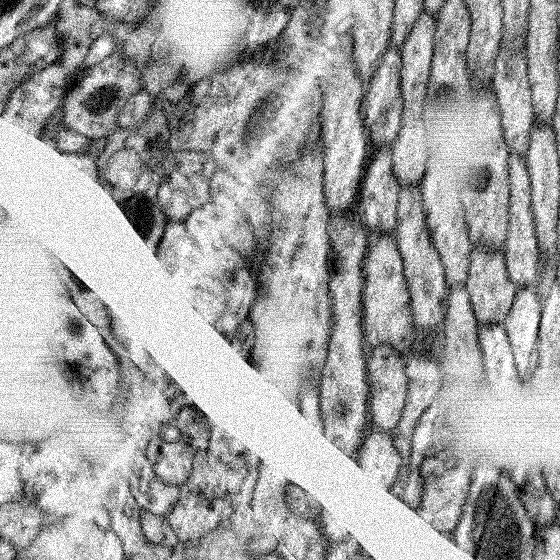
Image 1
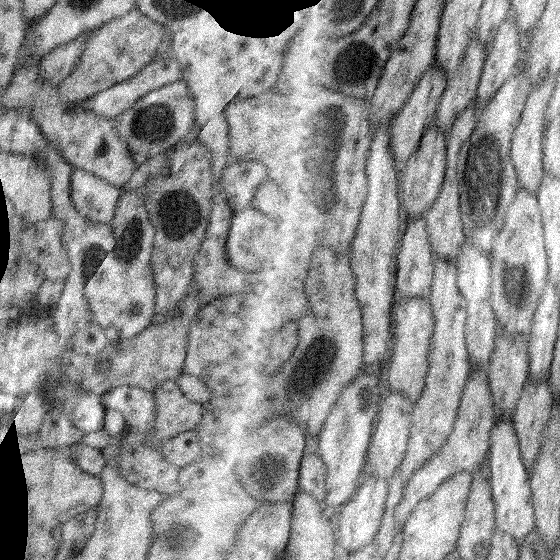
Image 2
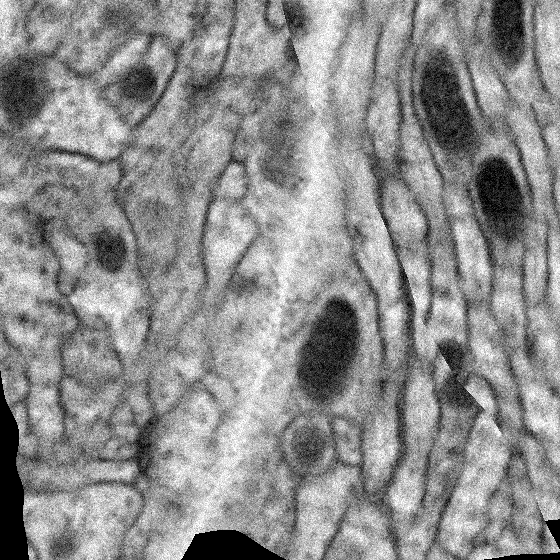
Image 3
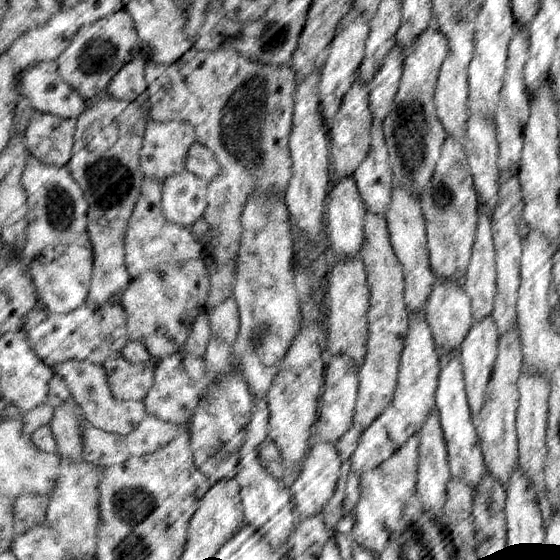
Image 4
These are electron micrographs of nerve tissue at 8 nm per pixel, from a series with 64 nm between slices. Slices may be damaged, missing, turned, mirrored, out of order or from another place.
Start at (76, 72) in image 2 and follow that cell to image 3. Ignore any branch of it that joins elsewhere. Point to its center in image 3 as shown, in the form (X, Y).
(110, 14)

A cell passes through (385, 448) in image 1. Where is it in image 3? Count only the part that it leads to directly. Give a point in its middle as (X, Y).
(406, 492)

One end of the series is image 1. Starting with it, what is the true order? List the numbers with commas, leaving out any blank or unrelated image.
1, 4, 2, 3

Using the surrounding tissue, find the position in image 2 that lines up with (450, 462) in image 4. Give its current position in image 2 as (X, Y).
(497, 501)

